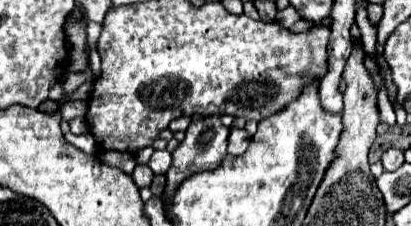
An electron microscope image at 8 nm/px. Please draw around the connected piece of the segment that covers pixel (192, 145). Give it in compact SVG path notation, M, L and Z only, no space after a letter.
M212 114L212 116L202 118L200 122L192 122L190 128L186 130L186 138L172 152L172 164L170 164L168 172L166 172L168 184L166 184L166 192L164 192L162 198L170 196L170 192L174 192L174 188L178 188L178 184L186 176L192 176L194 172L202 172L202 170L214 170L224 160L224 156L226 156L228 134L230 134L230 128L226 128L220 122L220 114Z

